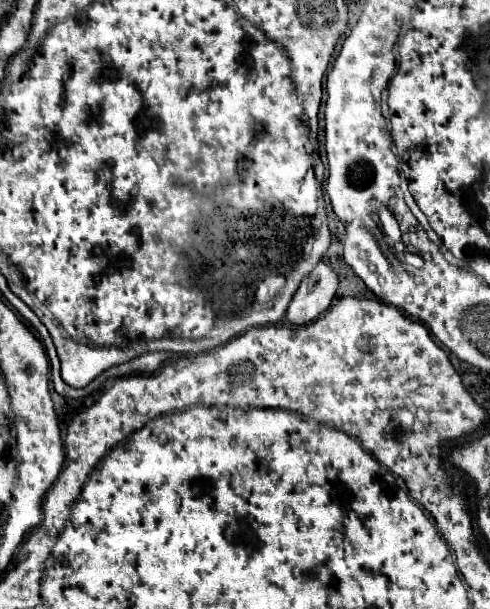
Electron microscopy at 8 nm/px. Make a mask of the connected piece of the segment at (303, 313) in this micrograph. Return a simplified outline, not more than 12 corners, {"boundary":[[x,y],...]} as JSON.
{"boundary":[[320,261],[302,279],[286,319],[306,325],[324,313],[338,277]]}

